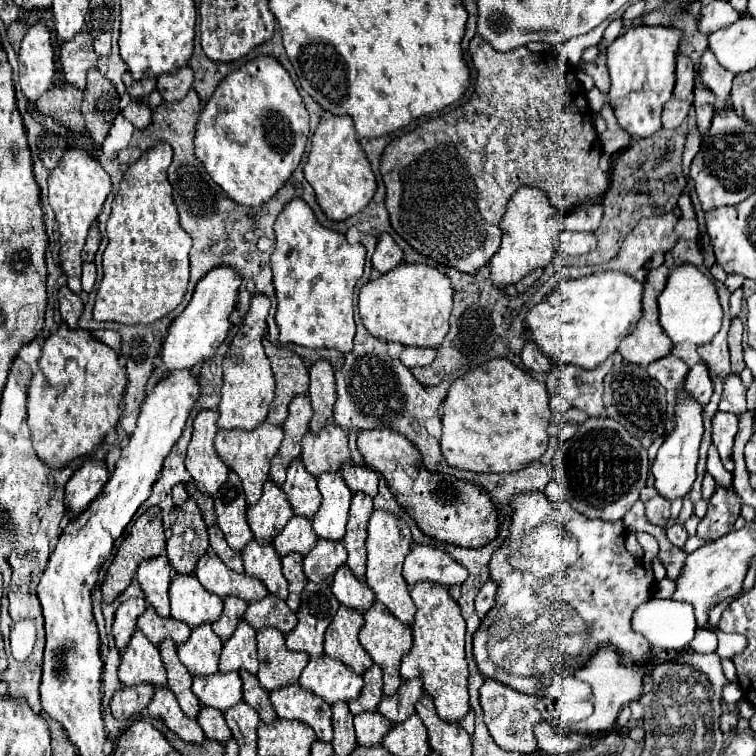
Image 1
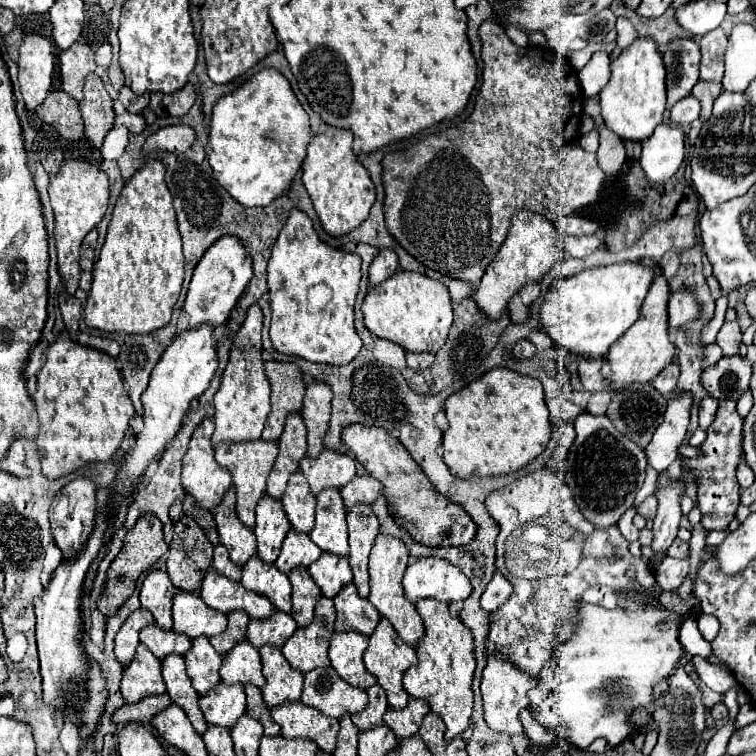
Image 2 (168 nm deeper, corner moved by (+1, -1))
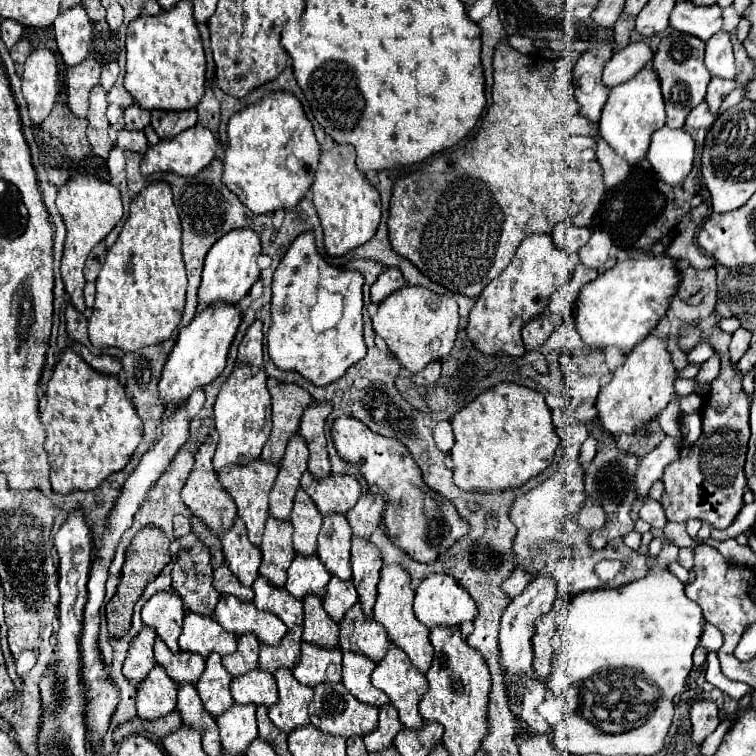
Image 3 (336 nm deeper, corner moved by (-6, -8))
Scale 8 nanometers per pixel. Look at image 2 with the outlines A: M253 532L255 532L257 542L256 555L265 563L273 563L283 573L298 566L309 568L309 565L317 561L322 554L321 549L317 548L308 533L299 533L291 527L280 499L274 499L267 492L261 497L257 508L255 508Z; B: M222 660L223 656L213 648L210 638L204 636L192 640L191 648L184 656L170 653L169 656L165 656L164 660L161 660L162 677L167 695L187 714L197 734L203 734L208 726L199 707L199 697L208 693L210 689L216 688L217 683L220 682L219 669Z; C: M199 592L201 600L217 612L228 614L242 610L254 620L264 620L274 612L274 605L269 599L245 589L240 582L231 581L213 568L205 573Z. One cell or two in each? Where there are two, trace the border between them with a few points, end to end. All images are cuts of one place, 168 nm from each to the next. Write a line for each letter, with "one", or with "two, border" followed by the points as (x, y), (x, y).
A: two, border (292, 528), (284, 536), (274, 563)
B: two, border (184, 656), (186, 674), (191, 685), (200, 694)
C: one

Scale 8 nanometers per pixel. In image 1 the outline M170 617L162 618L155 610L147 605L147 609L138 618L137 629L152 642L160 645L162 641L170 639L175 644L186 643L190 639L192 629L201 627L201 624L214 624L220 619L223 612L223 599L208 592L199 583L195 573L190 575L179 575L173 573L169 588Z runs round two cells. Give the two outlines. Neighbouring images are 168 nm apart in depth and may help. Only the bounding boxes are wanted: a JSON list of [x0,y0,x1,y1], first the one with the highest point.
[[169,573,223,629],[137,604,192,645]]

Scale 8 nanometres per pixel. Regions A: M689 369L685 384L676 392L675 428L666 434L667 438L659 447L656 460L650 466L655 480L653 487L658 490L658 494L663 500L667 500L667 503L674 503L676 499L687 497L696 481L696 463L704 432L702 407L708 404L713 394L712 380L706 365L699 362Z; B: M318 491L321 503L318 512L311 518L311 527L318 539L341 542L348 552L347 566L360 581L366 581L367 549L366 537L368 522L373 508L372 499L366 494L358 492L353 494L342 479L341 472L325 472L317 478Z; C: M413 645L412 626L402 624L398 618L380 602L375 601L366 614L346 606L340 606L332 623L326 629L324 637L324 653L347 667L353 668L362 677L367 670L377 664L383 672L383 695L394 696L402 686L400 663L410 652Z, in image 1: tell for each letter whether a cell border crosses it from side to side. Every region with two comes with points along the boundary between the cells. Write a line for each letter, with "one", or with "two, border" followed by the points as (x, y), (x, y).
A: two, border (683, 387), (682, 392), (689, 395), (701, 407)
B: two, border (353, 494), (348, 508), (345, 534), (341, 541)
C: two, border (363, 615), (363, 622), (358, 632), (358, 640), (360, 646), (373, 663)

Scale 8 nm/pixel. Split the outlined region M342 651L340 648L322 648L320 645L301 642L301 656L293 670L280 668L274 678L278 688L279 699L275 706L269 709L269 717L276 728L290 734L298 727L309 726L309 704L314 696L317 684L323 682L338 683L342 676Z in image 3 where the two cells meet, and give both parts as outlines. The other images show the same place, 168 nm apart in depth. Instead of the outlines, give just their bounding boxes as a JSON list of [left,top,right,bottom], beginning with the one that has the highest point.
[[292,642,342,689],[269,668,314,734]]

